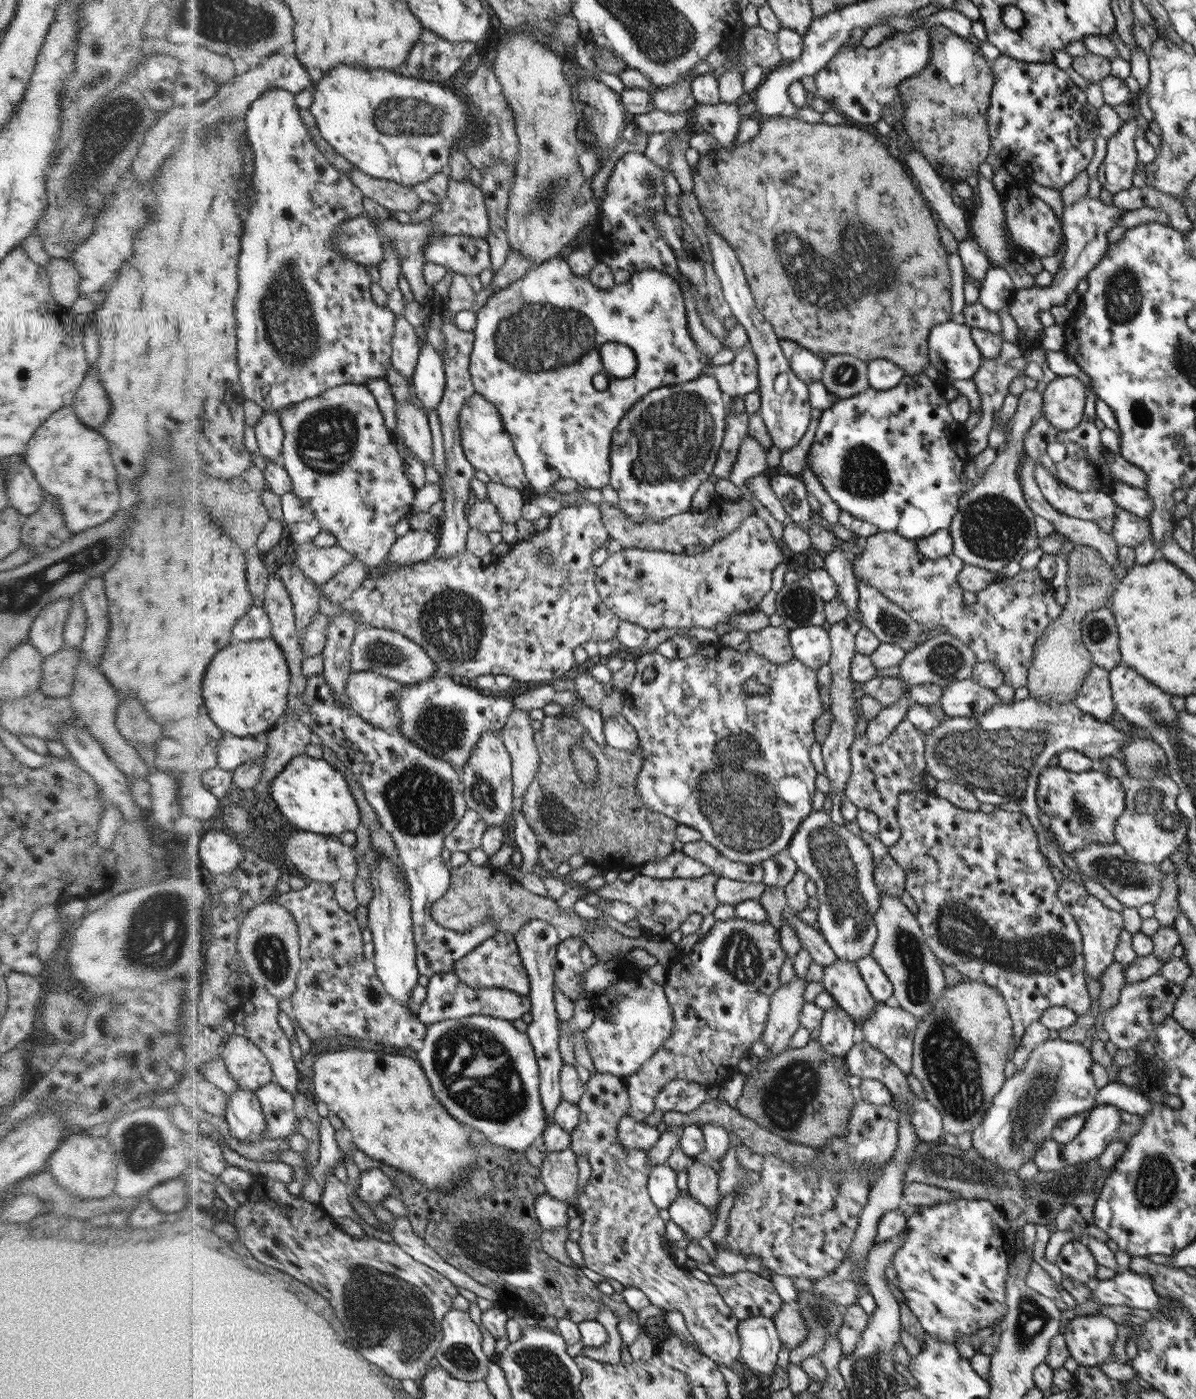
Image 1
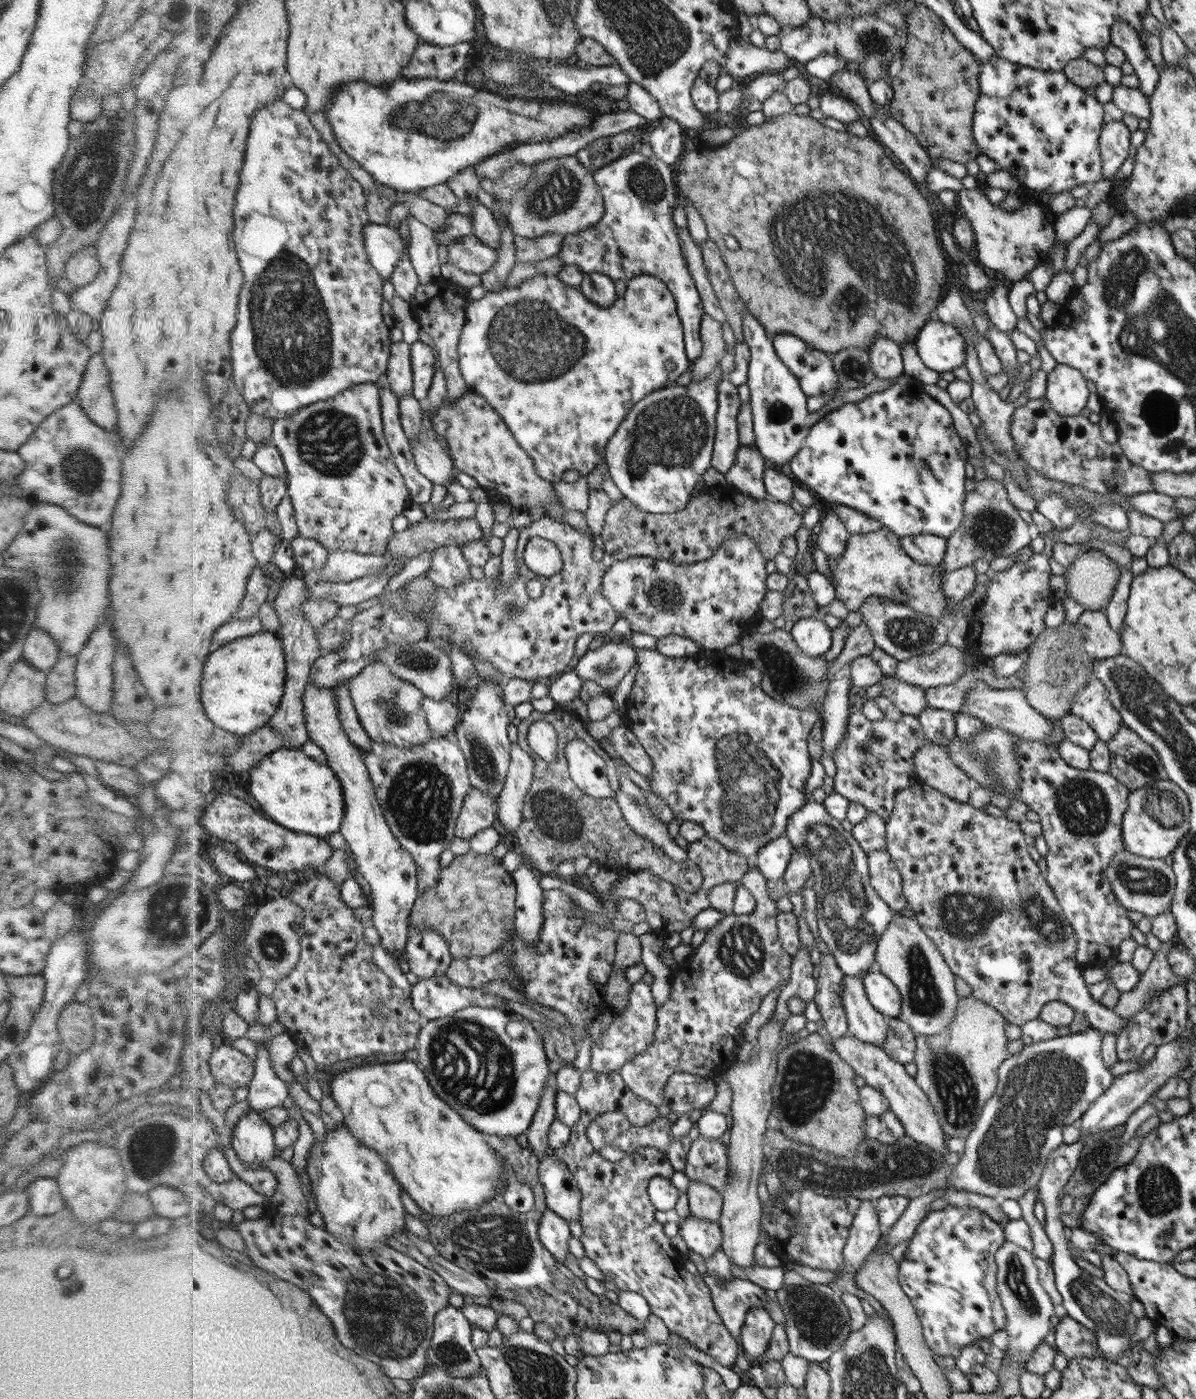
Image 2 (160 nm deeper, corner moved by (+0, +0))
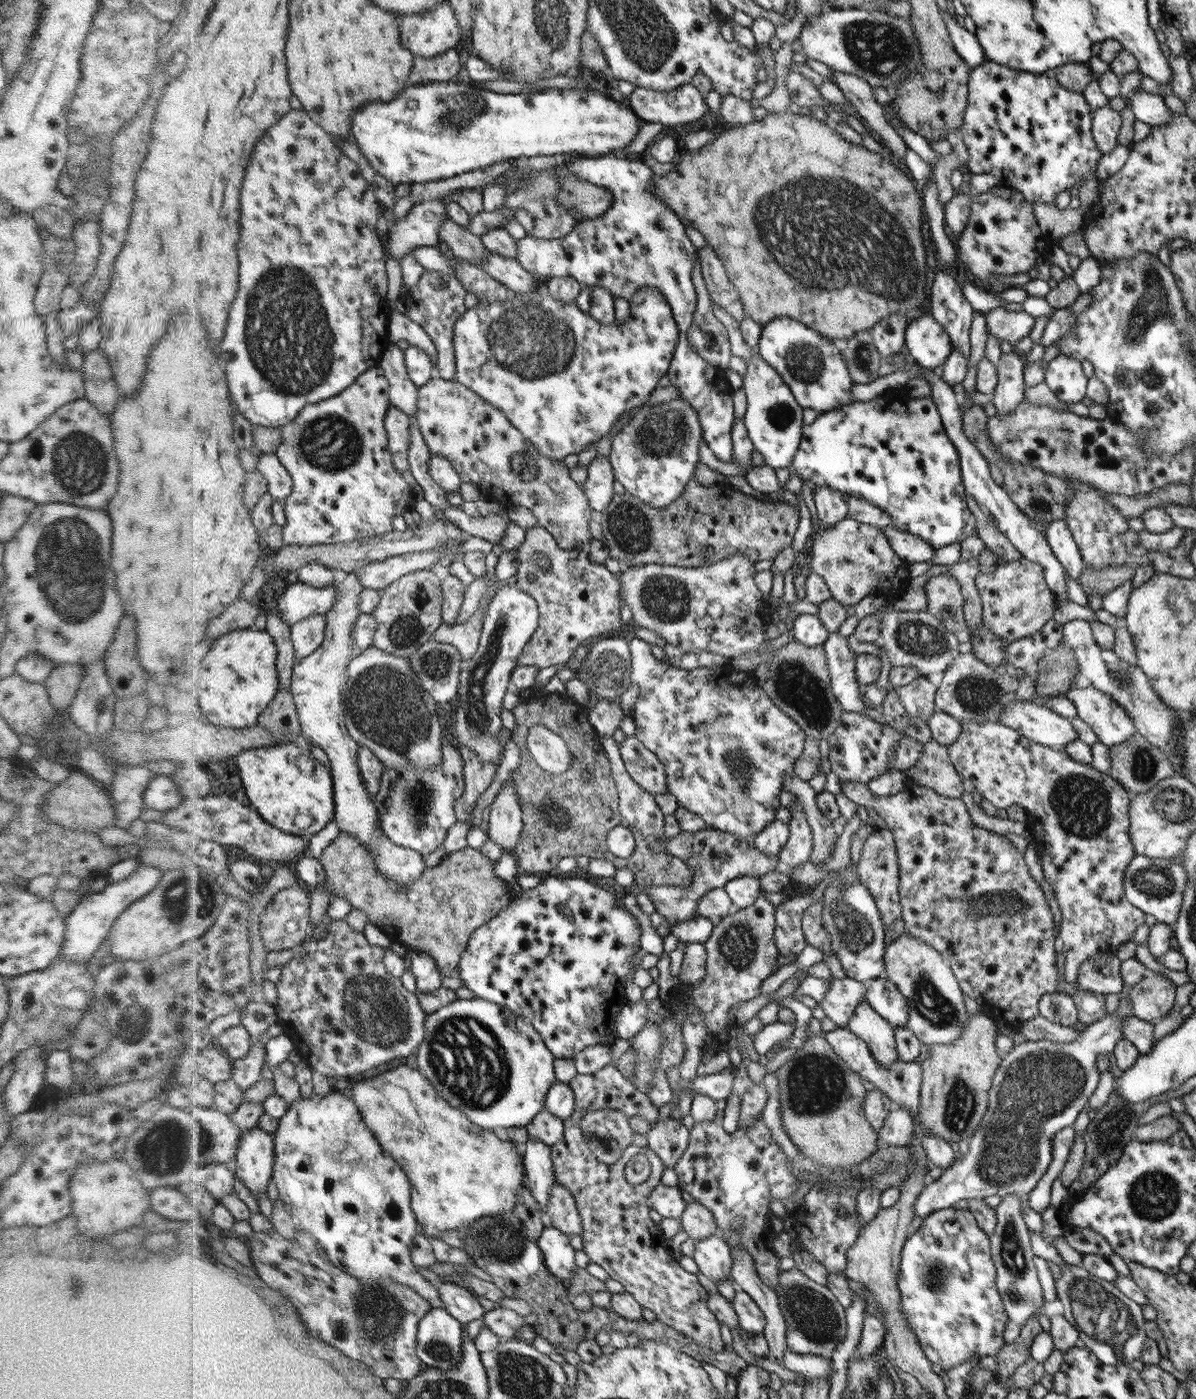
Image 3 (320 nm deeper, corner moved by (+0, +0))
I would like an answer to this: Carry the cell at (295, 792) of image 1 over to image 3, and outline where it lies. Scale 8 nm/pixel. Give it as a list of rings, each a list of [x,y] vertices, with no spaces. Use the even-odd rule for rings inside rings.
[[[302,743],[270,744],[268,747],[253,748],[240,753],[237,756],[237,764],[252,806],[258,809],[270,824],[298,836],[309,836],[310,834],[313,836],[322,832],[332,820],[336,821],[335,778],[332,769],[315,759],[313,759],[315,764],[313,773],[302,772],[295,758],[300,758],[304,754],[308,755],[309,751]]]

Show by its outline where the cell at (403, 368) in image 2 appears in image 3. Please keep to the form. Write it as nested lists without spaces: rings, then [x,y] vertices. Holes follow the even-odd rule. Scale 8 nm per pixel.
[[[392,344],[383,353],[381,366],[391,382],[391,403],[414,417],[420,409],[421,388],[412,380],[407,367],[407,351]]]

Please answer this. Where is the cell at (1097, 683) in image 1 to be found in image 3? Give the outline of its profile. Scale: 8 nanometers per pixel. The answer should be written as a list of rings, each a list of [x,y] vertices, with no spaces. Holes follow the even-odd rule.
[[[1088,686],[1069,690],[1066,695],[1075,704],[1078,717],[1093,728],[1102,744],[1121,744],[1137,733],[1128,710],[1104,691]]]

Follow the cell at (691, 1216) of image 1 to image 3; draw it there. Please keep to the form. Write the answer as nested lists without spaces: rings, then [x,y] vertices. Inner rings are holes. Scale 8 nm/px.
[[[719,1233],[695,1242],[693,1255],[698,1268],[704,1276],[715,1283],[729,1280],[733,1265],[733,1254],[729,1244]]]

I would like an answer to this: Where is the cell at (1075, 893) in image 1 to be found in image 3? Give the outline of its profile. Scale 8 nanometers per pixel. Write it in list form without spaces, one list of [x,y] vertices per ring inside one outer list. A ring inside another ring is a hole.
[[[960,722],[962,732],[956,742],[947,746],[946,756],[960,776],[970,779],[982,798],[991,802],[999,812],[1004,813],[1012,804],[1018,804],[1027,811],[1032,836],[1039,845],[1043,874],[1056,895],[1062,914],[1060,951],[1065,958],[1066,981],[1074,984],[1086,958],[1106,953],[1116,955],[1118,948],[1130,942],[1138,927],[1145,924],[1144,911],[1128,902],[1124,890],[1125,871],[1136,855],[1130,835],[1132,796],[1110,774],[1078,762],[1064,750],[1054,750],[1029,741],[1004,723]]]

